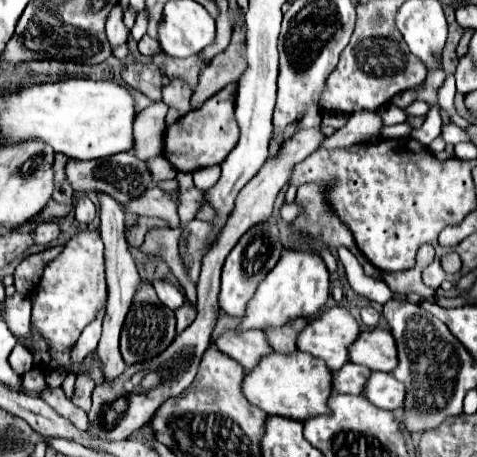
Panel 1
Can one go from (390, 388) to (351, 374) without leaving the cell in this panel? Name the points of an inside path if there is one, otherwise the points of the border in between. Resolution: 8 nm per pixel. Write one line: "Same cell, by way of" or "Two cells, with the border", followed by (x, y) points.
Two cells, with the border (363, 395), (366, 388), (366, 383), (368, 382), (368, 379), (372, 376), (373, 372)

